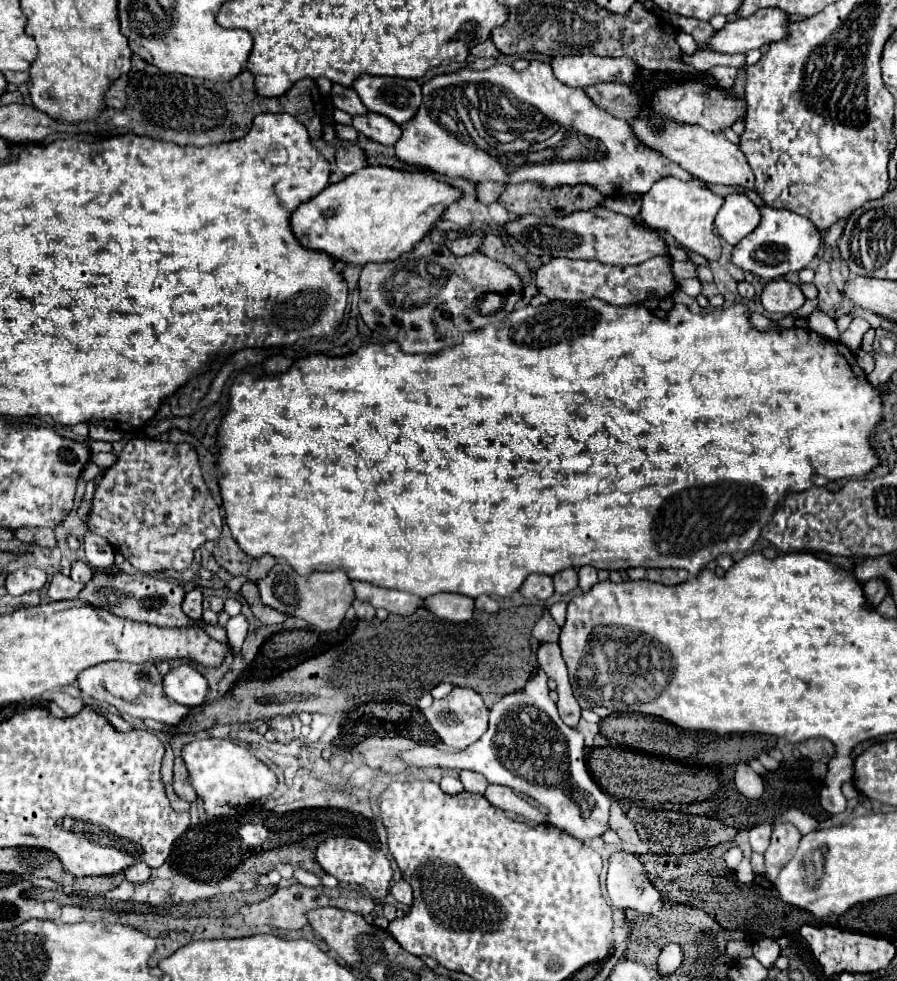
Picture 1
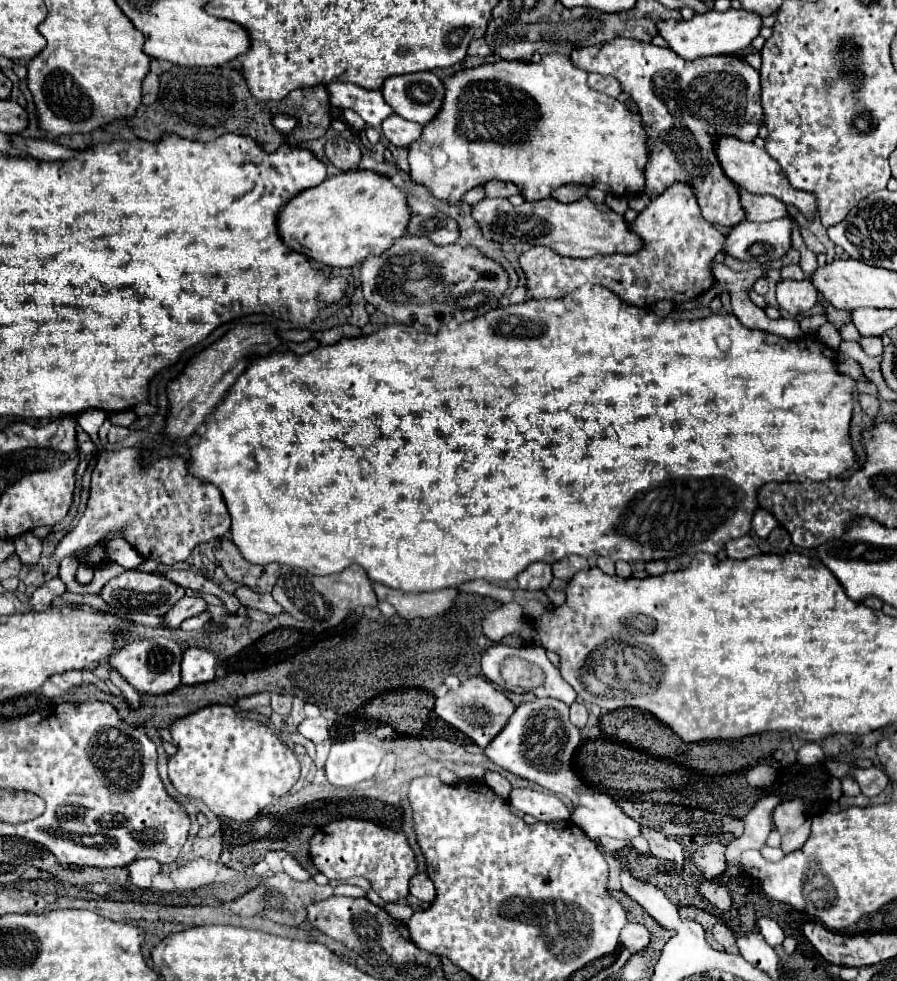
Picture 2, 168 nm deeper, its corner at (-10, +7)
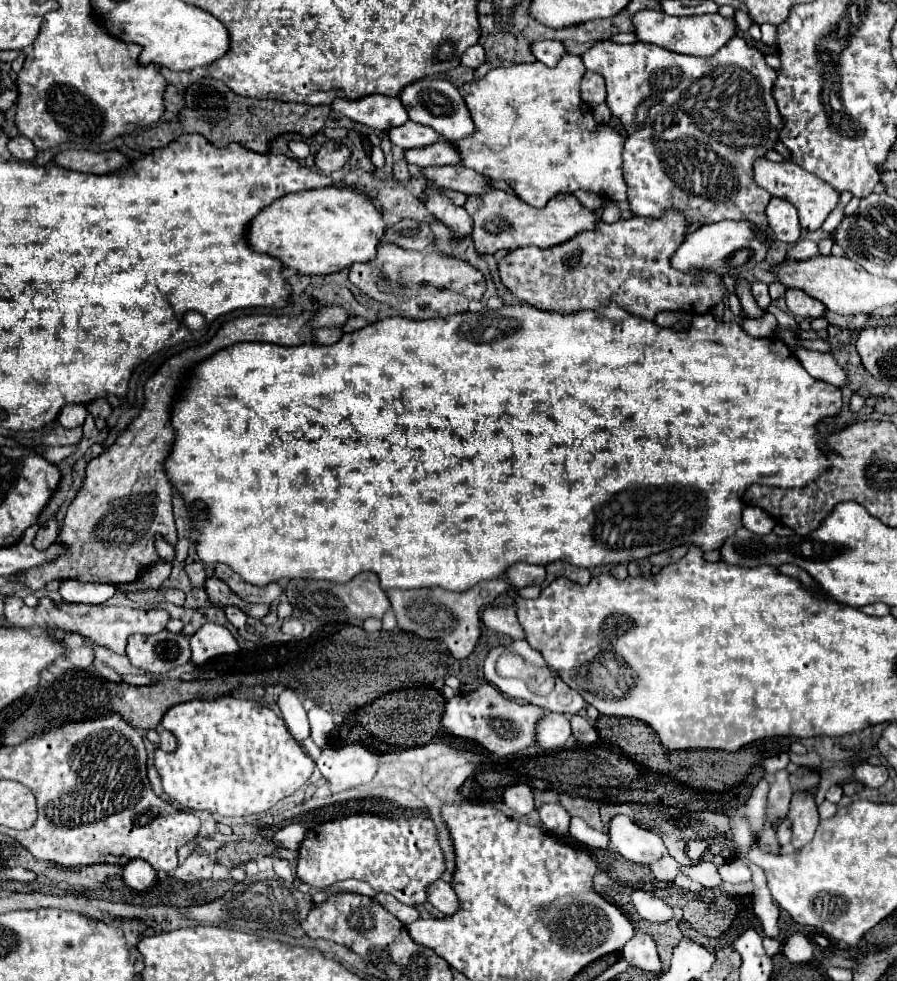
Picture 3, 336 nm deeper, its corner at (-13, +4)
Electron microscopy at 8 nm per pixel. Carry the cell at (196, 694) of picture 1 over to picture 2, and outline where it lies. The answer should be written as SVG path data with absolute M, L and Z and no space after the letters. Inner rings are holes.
M188 648L182 658L182 684L206 684L216 678L216 658L204 648Z

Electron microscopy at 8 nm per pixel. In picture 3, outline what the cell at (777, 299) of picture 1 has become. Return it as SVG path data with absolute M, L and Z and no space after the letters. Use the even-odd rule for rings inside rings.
M787 289L785 293L785 301L789 311L795 317L803 317L803 319L815 319L821 317L825 313L825 305L821 305L821 301L797 291L797 289Z

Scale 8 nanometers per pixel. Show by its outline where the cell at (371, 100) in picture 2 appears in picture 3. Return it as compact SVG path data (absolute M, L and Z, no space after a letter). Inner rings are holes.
M363 97L357 101L337 99L331 109L379 131L399 127L409 119L407 109L399 97Z

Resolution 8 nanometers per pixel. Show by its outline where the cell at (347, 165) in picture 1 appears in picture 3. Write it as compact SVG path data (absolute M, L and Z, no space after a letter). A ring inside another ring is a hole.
M327 141L315 155L315 167L323 173L333 173L349 161L349 149L339 141Z

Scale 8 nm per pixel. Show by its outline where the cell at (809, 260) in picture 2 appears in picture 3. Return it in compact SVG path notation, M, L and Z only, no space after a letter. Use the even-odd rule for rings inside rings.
M773 197L767 205L767 219L775 239L785 243L795 243L799 239L801 235L799 215L797 215L797 209L789 201L781 197Z

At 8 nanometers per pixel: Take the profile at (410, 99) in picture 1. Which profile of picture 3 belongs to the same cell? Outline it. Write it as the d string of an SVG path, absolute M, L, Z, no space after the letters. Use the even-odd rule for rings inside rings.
M421 79L417 83L411 83L407 85L399 99L405 103L407 111L409 111L409 119L417 121L417 123L423 123L423 125L429 125L433 127L441 137L449 139L449 141L459 141L467 135L473 133L475 125L473 125L473 119L471 119L471 113L459 93L459 89L449 83L449 81L429 81L429 79Z

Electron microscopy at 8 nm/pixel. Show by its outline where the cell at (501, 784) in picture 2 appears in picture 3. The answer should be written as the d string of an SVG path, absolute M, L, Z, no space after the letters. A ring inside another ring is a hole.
M513 785L507 787L503 793L503 801L509 809L513 809L519 815L529 815L535 805L533 805L533 789L529 785Z

